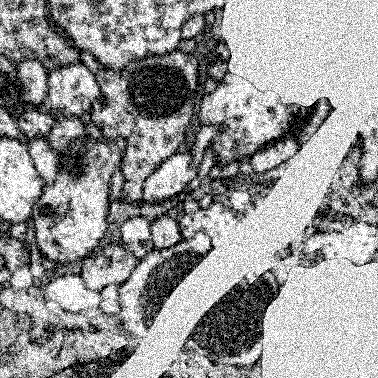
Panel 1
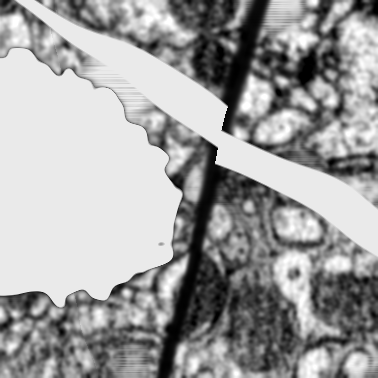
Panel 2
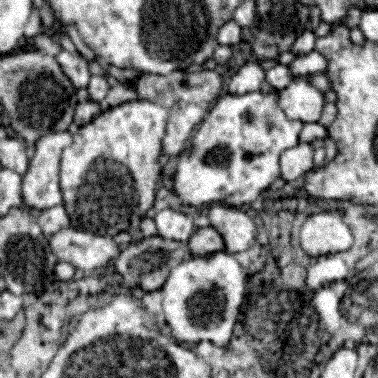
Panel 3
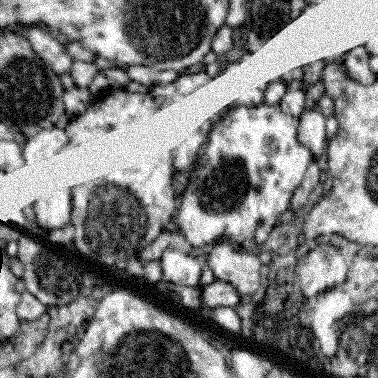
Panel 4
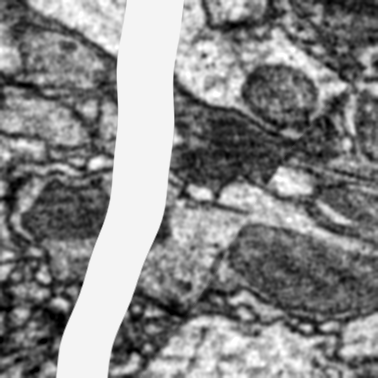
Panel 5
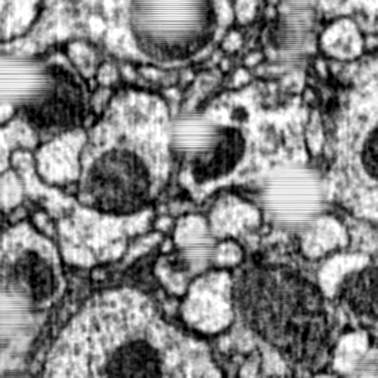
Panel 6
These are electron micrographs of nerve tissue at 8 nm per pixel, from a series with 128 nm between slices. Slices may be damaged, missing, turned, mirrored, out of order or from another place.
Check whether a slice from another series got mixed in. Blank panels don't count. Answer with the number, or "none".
5

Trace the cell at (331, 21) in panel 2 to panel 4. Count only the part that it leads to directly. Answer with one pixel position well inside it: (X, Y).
(314, 92)

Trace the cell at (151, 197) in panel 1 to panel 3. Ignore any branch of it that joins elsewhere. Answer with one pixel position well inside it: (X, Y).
(234, 157)

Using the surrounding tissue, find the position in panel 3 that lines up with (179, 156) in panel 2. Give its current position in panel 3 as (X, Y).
(171, 153)

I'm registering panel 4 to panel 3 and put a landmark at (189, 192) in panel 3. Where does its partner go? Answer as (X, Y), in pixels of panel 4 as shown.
(192, 231)

